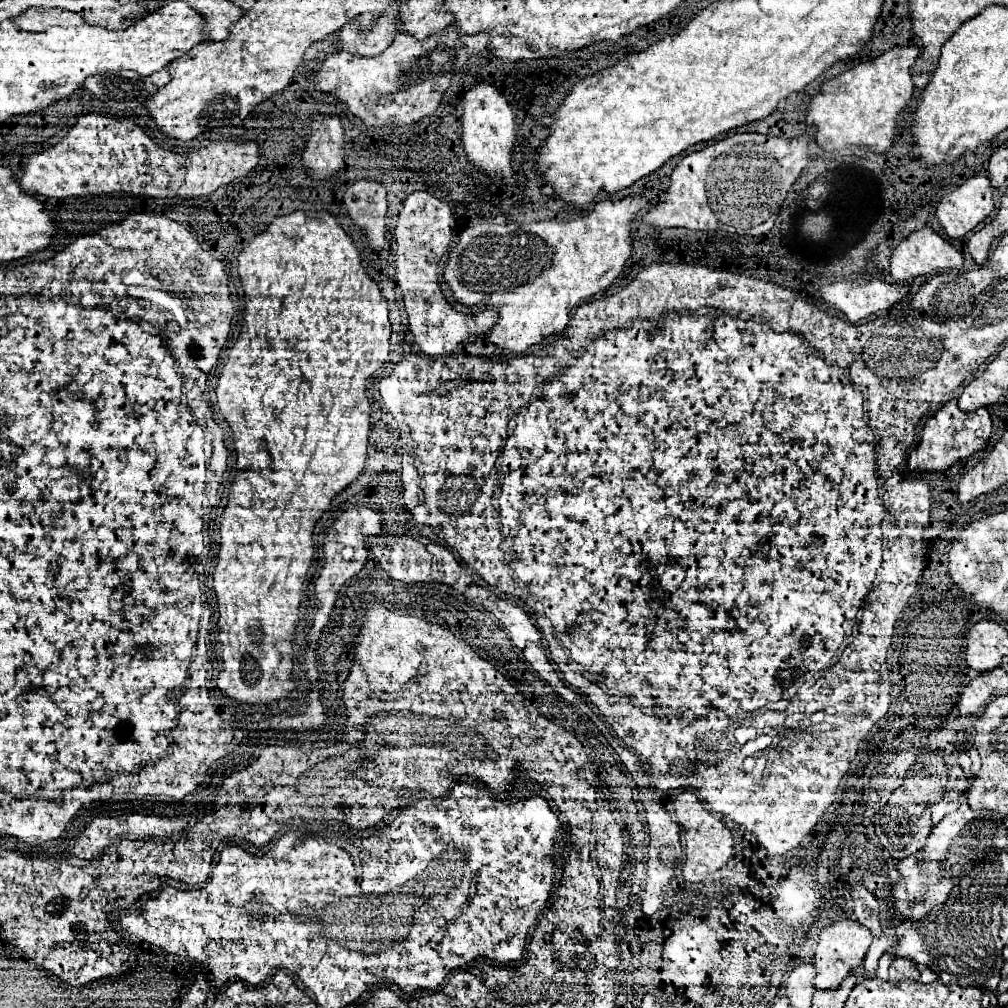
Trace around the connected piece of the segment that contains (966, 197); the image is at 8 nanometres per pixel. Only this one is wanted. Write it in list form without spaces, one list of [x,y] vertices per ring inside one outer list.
[[[972,176],[962,186],[946,192],[936,208],[936,218],[948,238],[962,238],[994,210],[992,186],[986,176]]]

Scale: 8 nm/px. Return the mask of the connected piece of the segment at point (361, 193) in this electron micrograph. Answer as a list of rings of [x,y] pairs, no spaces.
[[[376,180],[354,182],[344,194],[344,204],[348,208],[348,214],[354,218],[356,226],[364,228],[370,240],[370,248],[374,252],[380,252],[386,234],[384,222],[388,210],[384,186]]]

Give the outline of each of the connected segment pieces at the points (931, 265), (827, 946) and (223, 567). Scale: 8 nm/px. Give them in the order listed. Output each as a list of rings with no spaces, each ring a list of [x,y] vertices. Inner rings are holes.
[[[930,226],[904,238],[890,258],[890,274],[898,282],[940,270],[958,270],[962,266],[964,256]]]
[[[854,916],[826,926],[826,930],[822,930],[822,934],[818,934],[818,946],[814,946],[814,958],[816,958],[814,960],[814,970],[816,970],[814,986],[816,988],[838,988],[840,982],[848,976],[848,972],[862,964],[870,942],[872,942],[870,930],[866,926],[862,926]],[[842,944],[846,944],[848,948]],[[852,950],[854,950],[854,954],[852,954]],[[850,956],[854,956],[854,958],[850,958]]]
[[[296,210],[288,216],[276,216],[264,232],[254,236],[238,256],[238,274],[242,280],[244,296],[246,296],[246,312],[244,312],[244,324],[240,330],[240,336],[230,350],[228,362],[220,374],[216,396],[218,396],[218,408],[224,416],[224,420],[230,426],[230,440],[236,440],[242,444],[242,430],[250,430],[250,438],[262,438],[262,444],[266,446],[266,440],[270,440],[270,454],[264,452],[264,460],[256,456],[236,456],[232,454],[232,466],[226,468],[226,498],[224,506],[214,506],[214,514],[210,516],[212,522],[206,524],[206,548],[216,554],[216,558],[208,564],[210,572],[210,584],[214,586],[214,594],[218,594],[218,652],[222,658],[220,674],[218,674],[218,688],[224,696],[230,696],[234,700],[246,702],[246,704],[266,704],[272,700],[288,698],[290,692],[296,688],[292,682],[292,634],[298,624],[298,606],[300,606],[300,592],[304,576],[310,568],[312,556],[314,556],[314,544],[312,544],[312,530],[318,518],[324,510],[328,510],[330,500],[344,490],[348,484],[352,484],[358,474],[364,468],[366,462],[366,448],[368,448],[368,432],[370,432],[370,400],[366,396],[366,384],[370,378],[376,376],[376,372],[388,362],[388,340],[390,340],[390,322],[388,322],[388,302],[382,296],[380,286],[366,274],[366,270],[360,264],[360,254],[352,242],[352,238],[342,230],[340,222],[330,218],[328,212],[310,214],[304,210]]]

